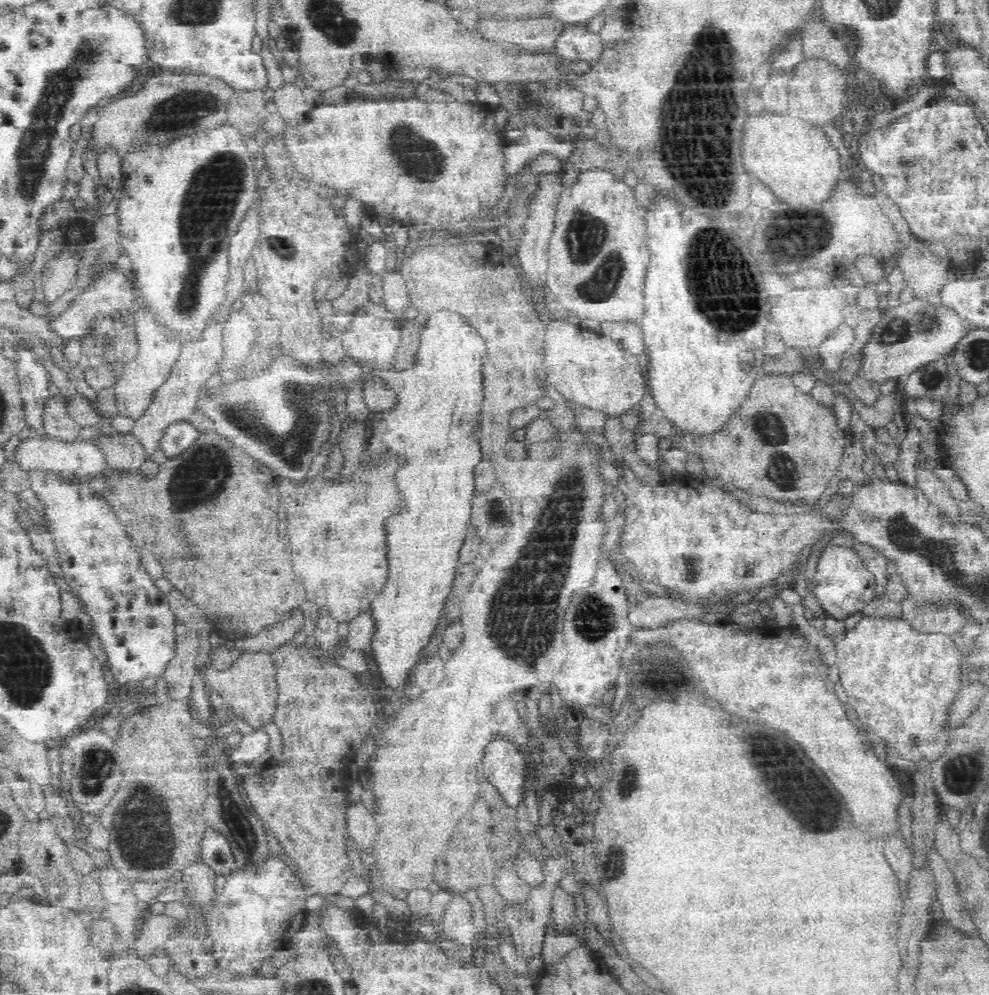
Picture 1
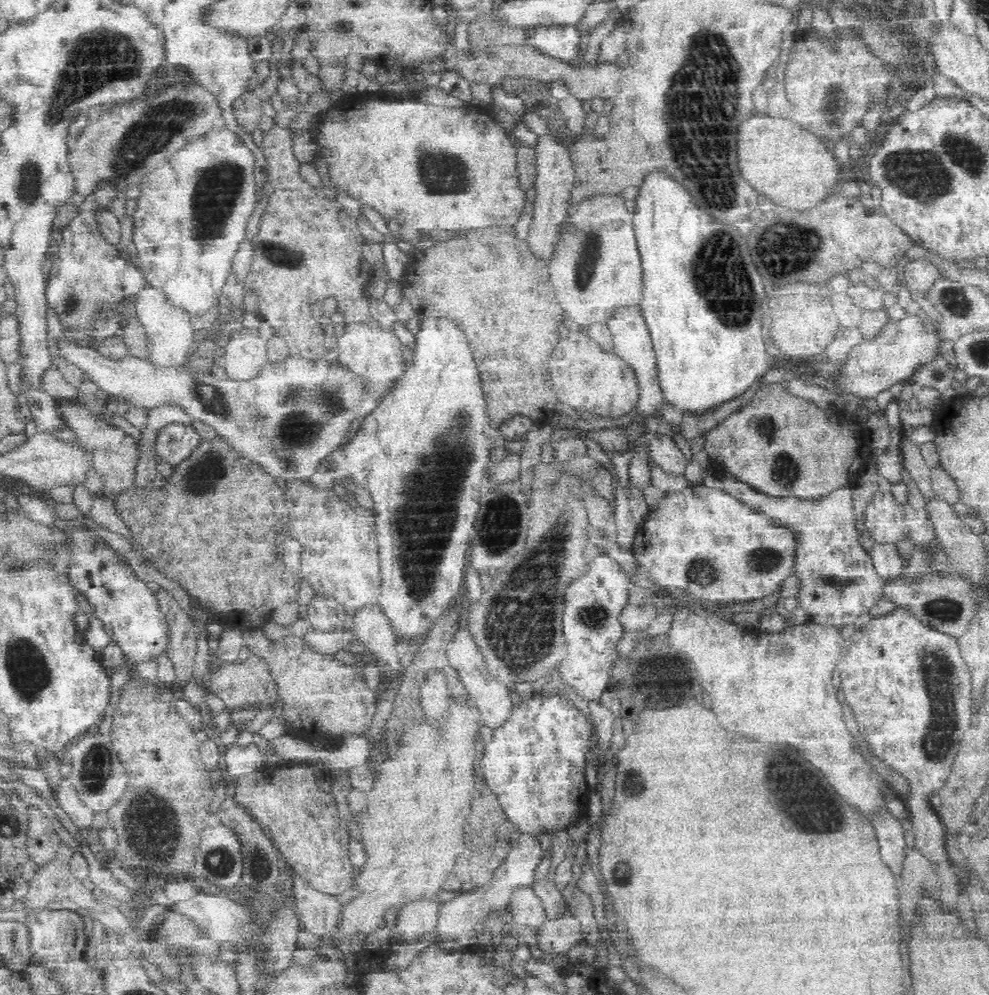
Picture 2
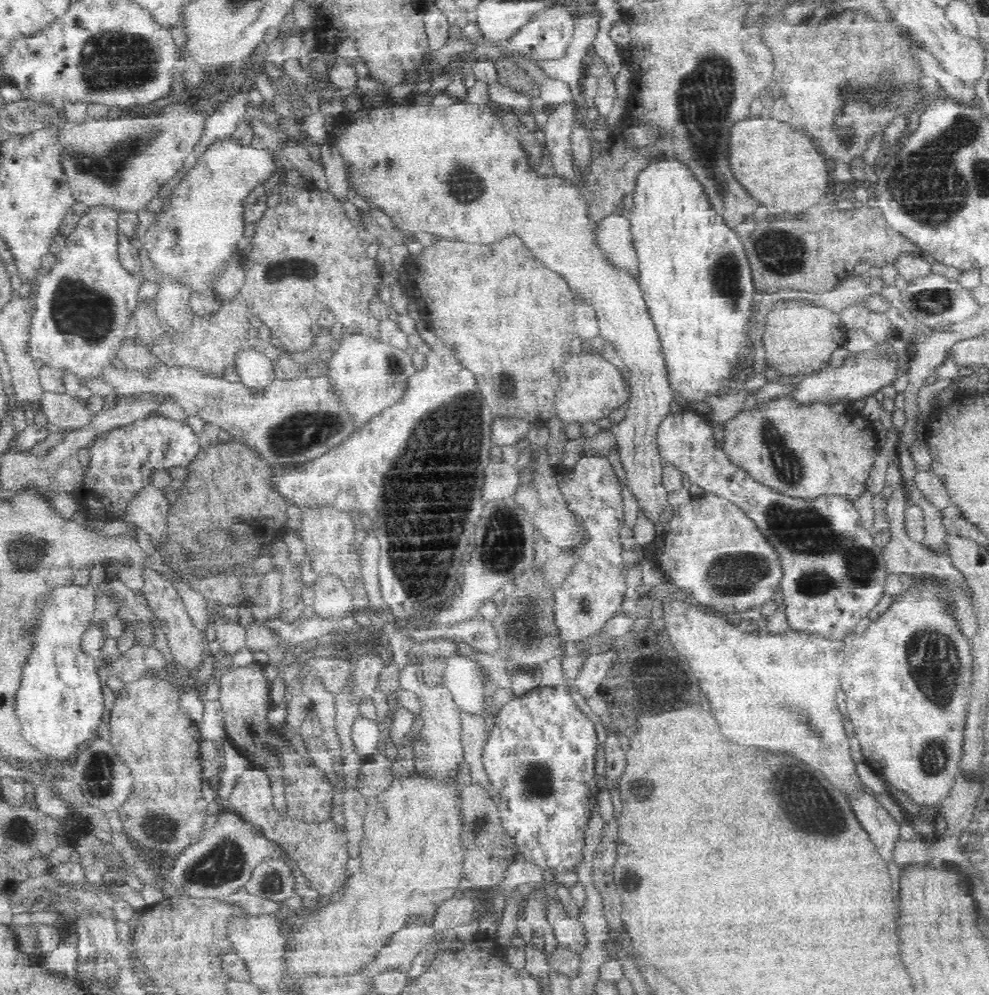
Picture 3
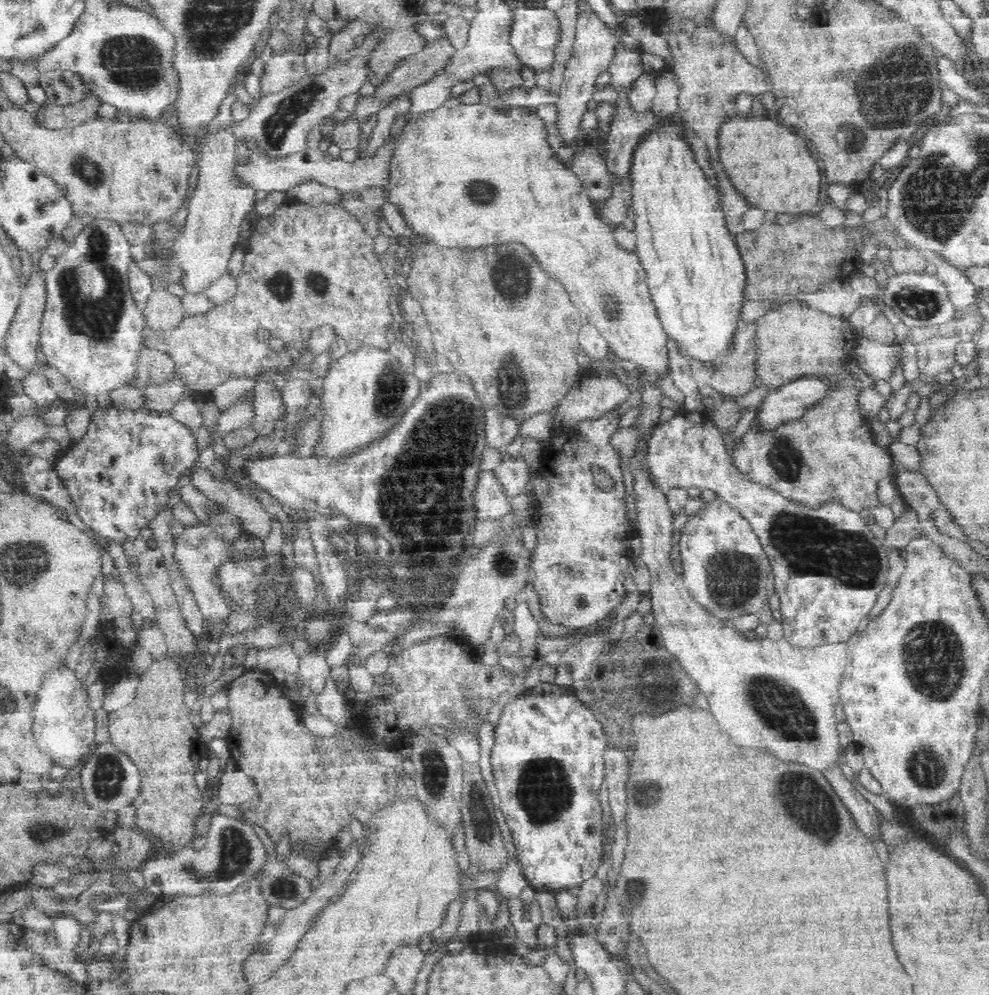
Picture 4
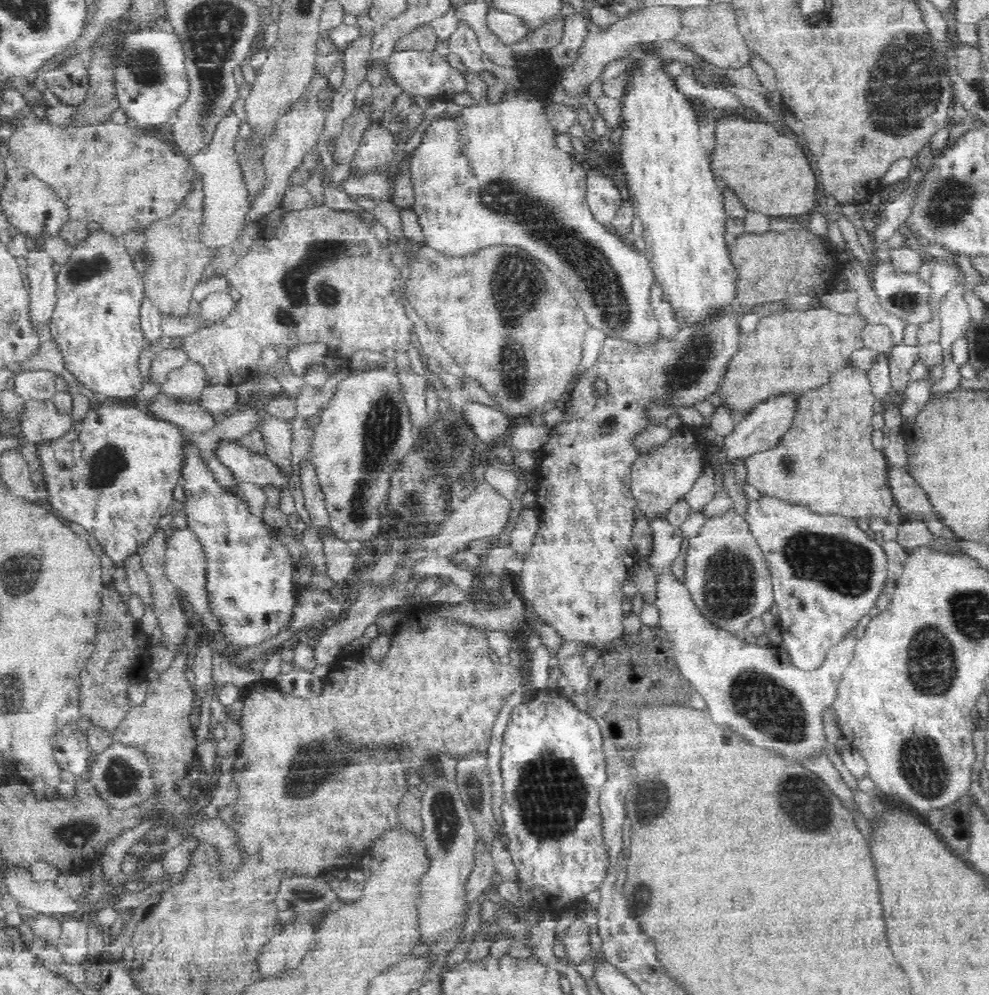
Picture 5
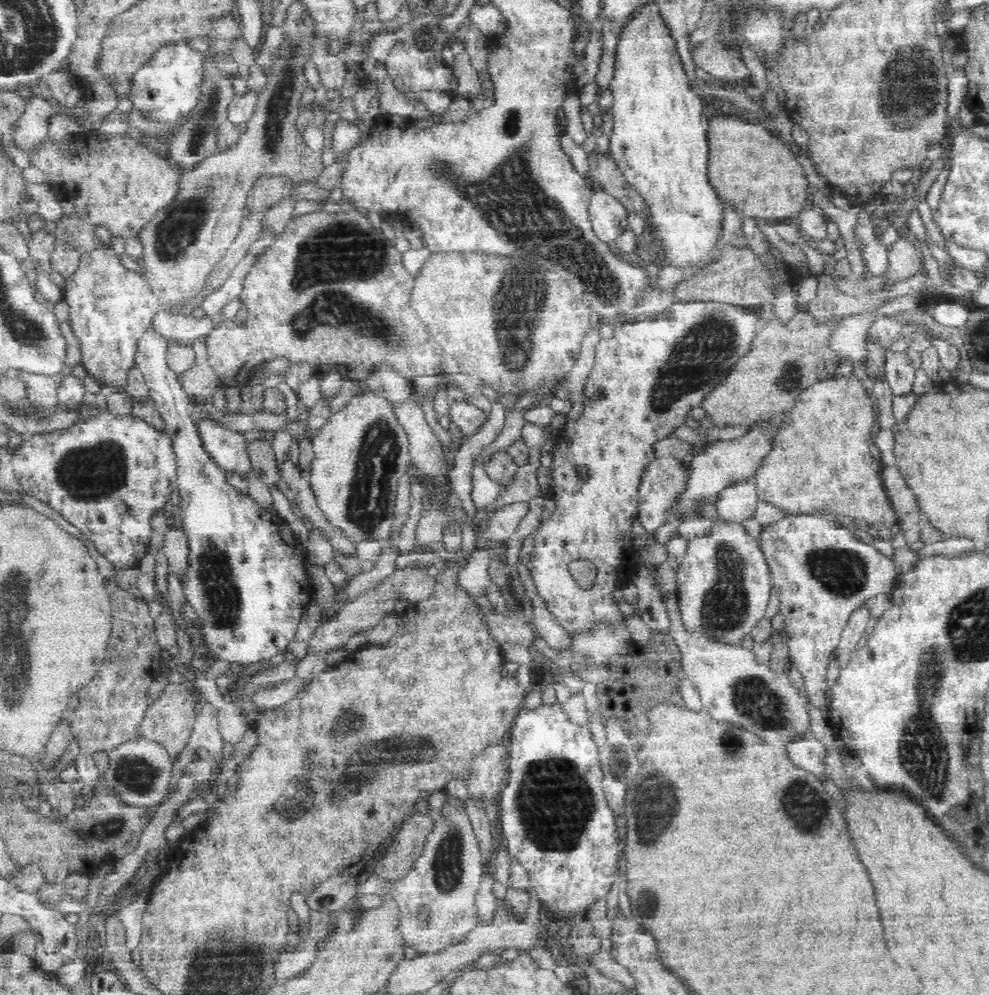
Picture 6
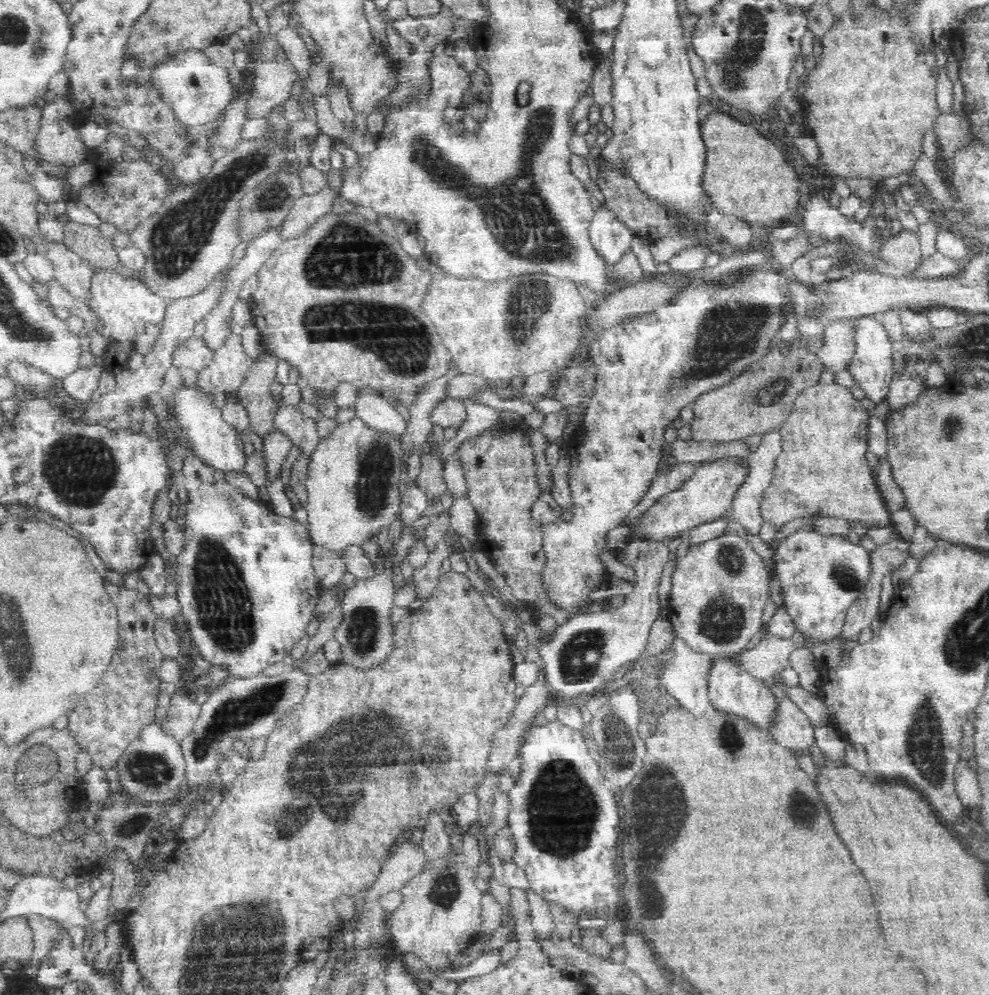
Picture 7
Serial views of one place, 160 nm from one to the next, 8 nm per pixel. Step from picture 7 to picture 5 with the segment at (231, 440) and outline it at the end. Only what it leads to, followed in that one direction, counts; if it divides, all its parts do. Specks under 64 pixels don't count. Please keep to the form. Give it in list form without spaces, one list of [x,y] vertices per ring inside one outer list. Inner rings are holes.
[[[225,441],[215,455],[234,475],[234,482],[250,482],[262,488],[268,484],[279,492],[289,490],[291,476],[284,467],[273,462],[266,455],[258,455],[238,445],[238,441]]]

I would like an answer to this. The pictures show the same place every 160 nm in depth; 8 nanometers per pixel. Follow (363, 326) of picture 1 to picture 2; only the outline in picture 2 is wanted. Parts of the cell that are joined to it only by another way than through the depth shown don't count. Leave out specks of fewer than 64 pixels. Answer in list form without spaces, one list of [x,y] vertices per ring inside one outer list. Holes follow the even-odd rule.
[[[374,320],[345,323],[344,334],[338,338],[338,352],[340,362],[352,368],[352,371],[366,376],[372,393],[380,395],[380,398],[388,392],[398,376],[404,374],[407,367],[403,359],[402,342],[396,337],[395,331],[382,329],[382,325]]]

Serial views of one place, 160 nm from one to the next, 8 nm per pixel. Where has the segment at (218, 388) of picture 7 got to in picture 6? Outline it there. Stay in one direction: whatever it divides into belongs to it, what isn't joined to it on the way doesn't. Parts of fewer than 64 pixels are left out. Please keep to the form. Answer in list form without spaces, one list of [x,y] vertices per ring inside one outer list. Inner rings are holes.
[[[358,211],[310,212],[292,217],[244,276],[240,300],[248,309],[244,324],[230,328],[218,326],[207,334],[208,340],[204,338],[207,359],[216,371],[220,386],[245,386],[254,368],[278,357],[287,358],[291,363],[310,361],[322,376],[336,371],[350,374],[346,378],[360,378],[354,374],[370,374],[382,360],[396,364],[408,380],[418,375],[441,374],[442,350],[428,336],[428,328],[418,320],[409,303],[415,277],[404,268],[402,253],[384,235],[382,229],[375,229],[367,216]],[[302,312],[310,312],[312,322],[300,324]]]

